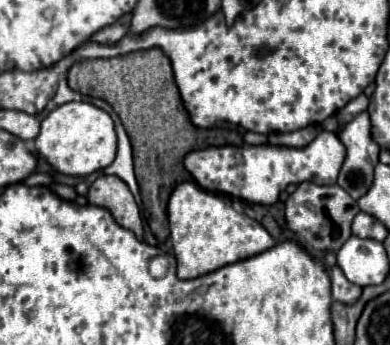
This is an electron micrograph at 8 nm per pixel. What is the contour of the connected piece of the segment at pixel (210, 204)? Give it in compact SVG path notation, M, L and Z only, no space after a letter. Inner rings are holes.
M181 182L173 190L167 214L169 214L173 254L177 258L177 276L181 280L199 278L221 266L257 256L275 244L271 234L257 220L235 212L229 206L229 202L225 202L219 194L207 192L193 182Z

